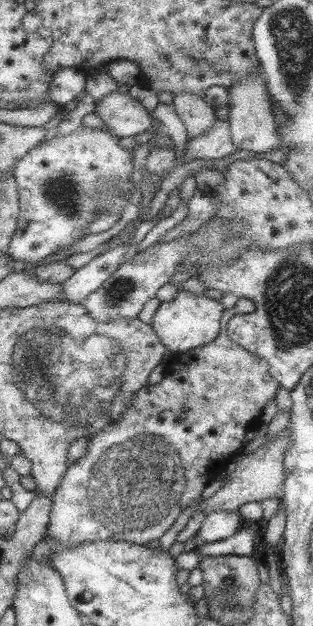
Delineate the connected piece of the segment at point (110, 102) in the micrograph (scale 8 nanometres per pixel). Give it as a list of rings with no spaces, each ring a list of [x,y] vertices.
[[[119,90],[97,100],[94,112],[102,118],[111,132],[124,140],[143,134],[154,126],[149,110],[129,93],[122,94]]]

